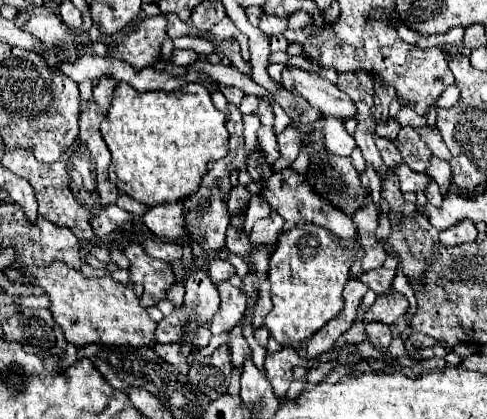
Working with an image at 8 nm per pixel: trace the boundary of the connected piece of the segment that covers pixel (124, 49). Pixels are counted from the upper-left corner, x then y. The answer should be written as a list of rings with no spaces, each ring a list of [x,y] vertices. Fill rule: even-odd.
[[[144,17],[126,35],[112,41],[114,55],[130,61],[136,69],[150,67],[162,57],[162,43],[168,39],[166,17]]]

